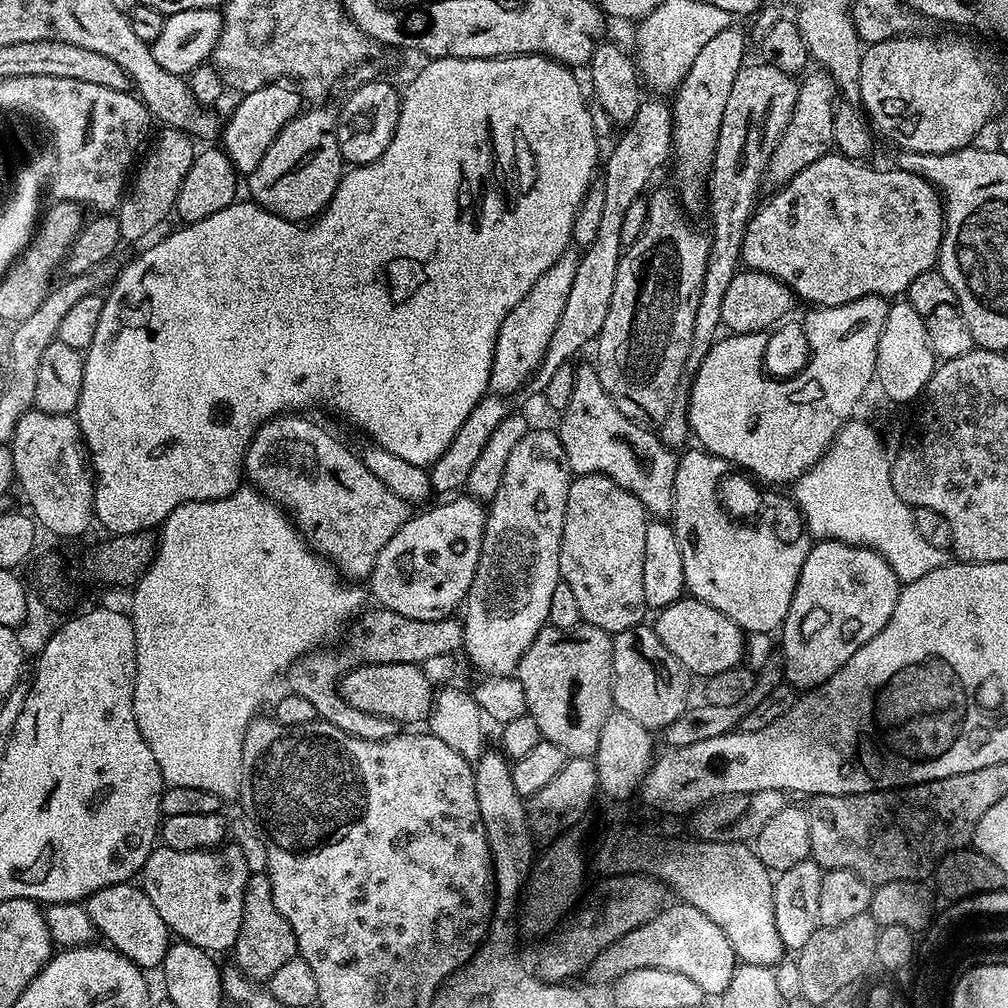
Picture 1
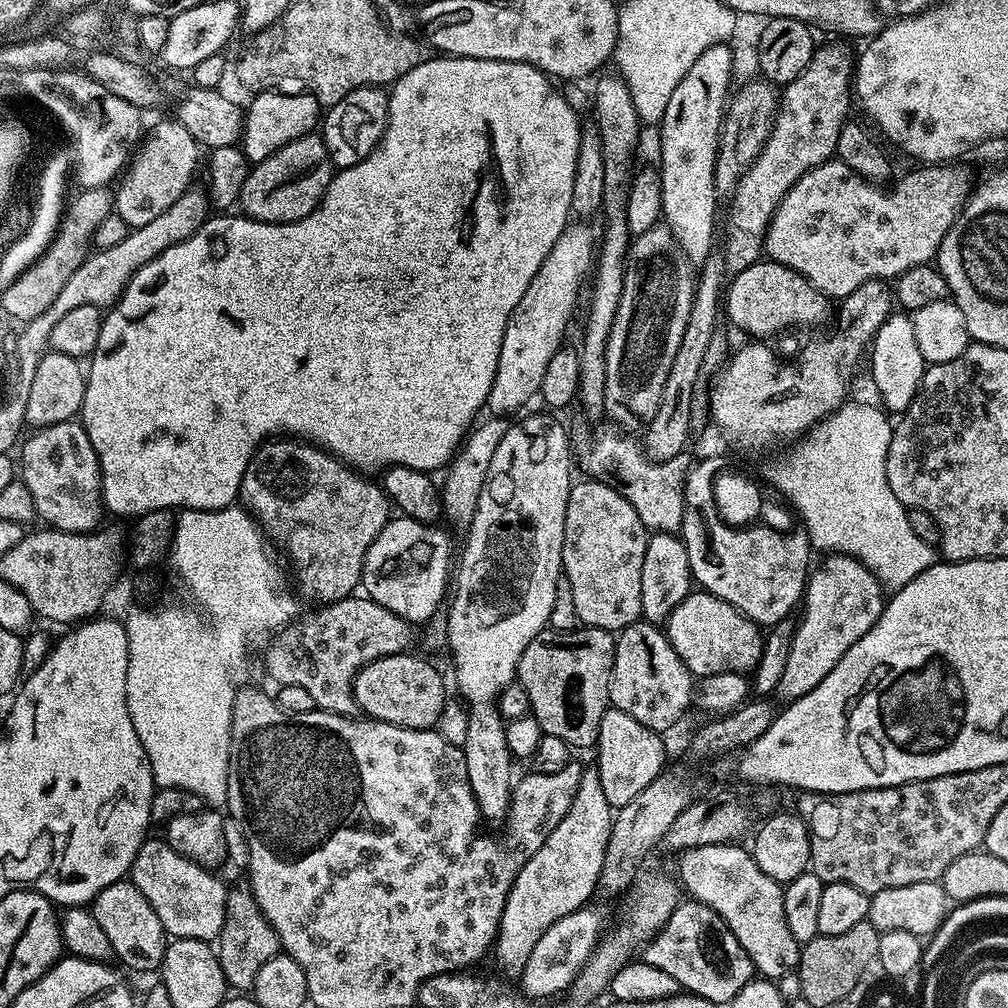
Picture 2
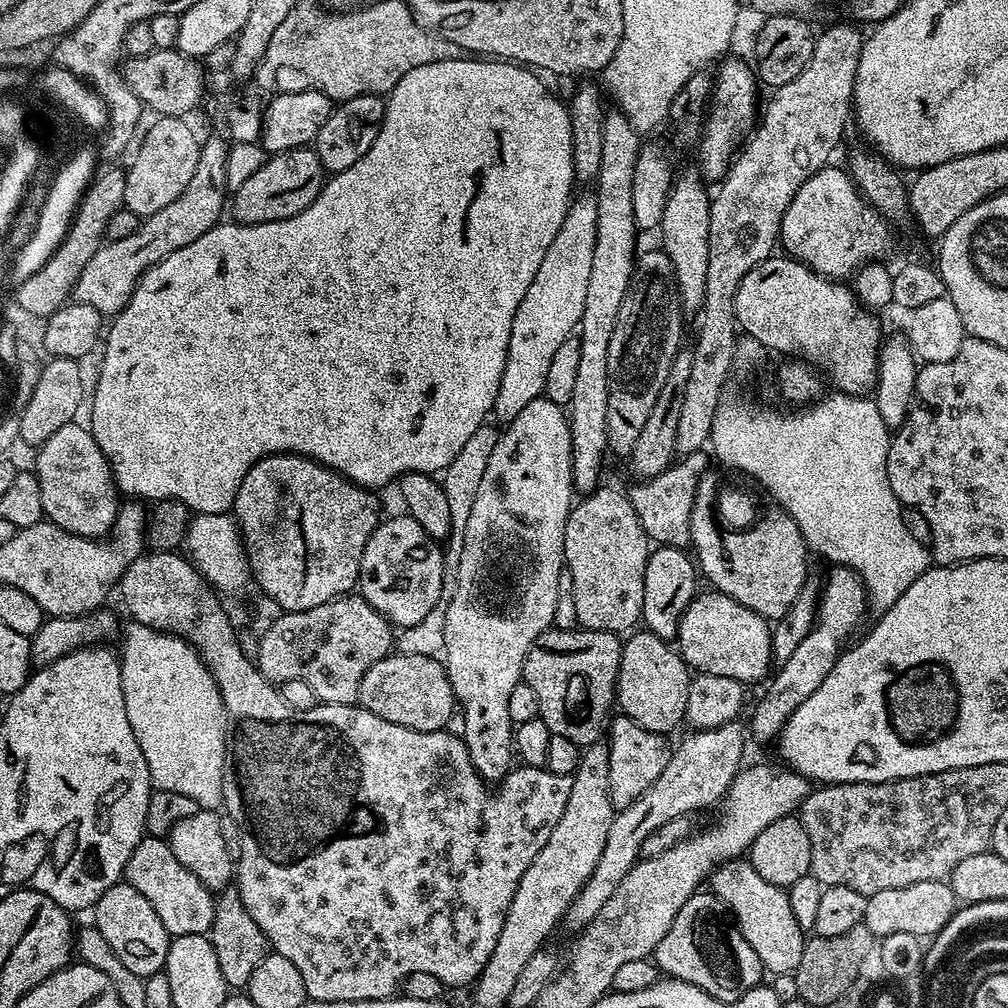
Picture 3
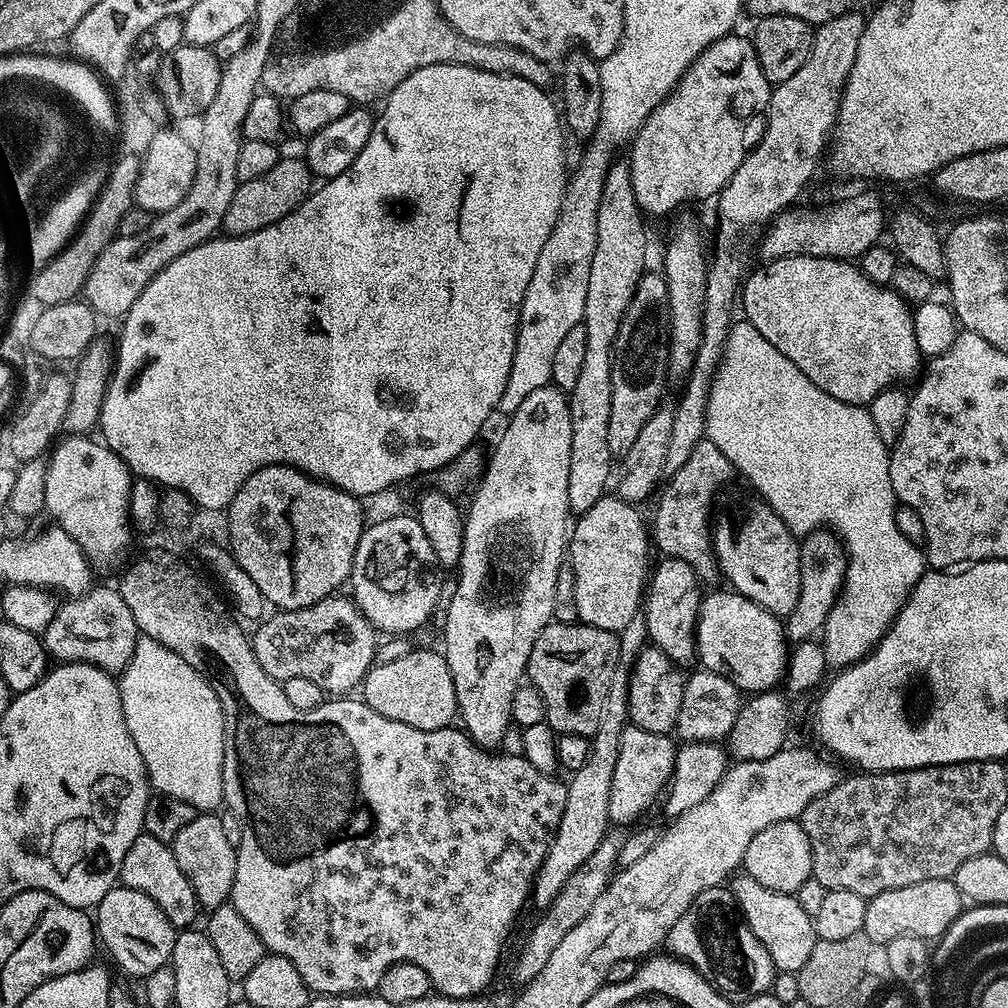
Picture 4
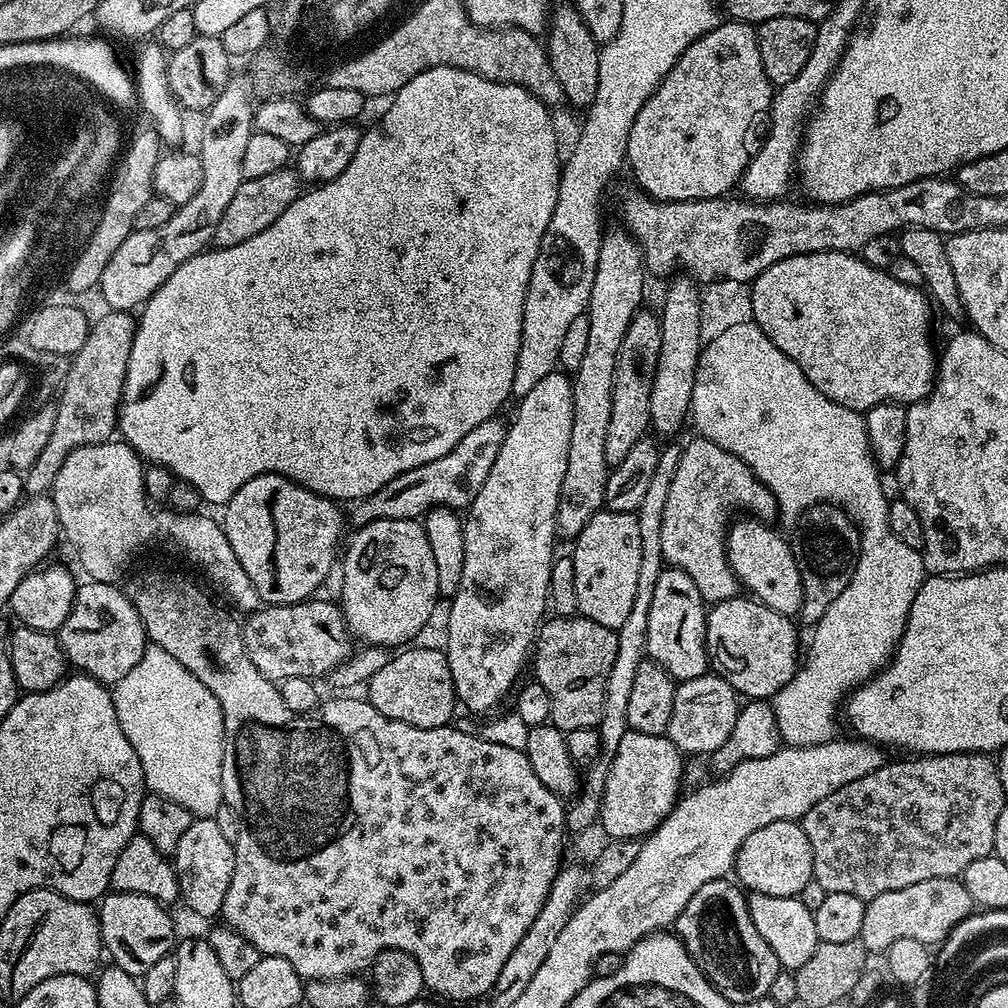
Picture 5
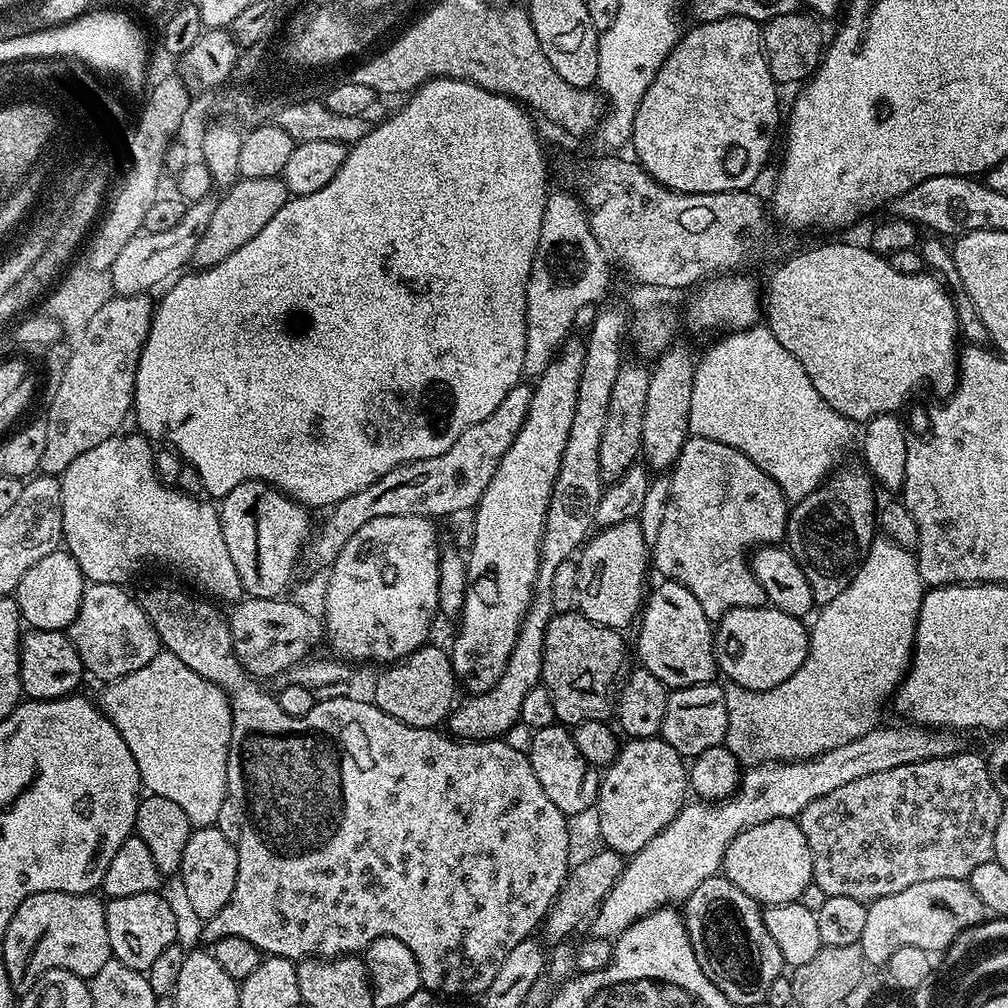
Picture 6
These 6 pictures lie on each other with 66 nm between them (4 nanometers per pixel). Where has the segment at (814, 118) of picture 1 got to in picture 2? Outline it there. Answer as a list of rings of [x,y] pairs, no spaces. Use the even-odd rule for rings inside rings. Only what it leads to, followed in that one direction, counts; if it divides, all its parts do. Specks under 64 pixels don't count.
[[[838,42],[842,44],[828,44],[825,48],[822,46],[817,47],[813,54],[812,61],[806,66],[804,70],[792,82],[783,85],[782,91],[778,96],[778,107],[776,109],[776,121],[772,124],[772,129],[770,134],[766,138],[766,142],[762,146],[762,150],[758,154],[758,158],[754,161],[750,167],[746,170],[746,174],[740,180],[740,184],[736,187],[736,191],[732,193],[730,197],[730,203],[732,203],[732,209],[728,212],[728,225],[723,225],[722,228],[722,240],[724,236],[724,249],[722,249],[722,255],[724,258],[724,267],[729,273],[735,274],[746,270],[752,264],[757,263],[761,259],[762,253],[764,251],[764,236],[768,232],[768,227],[772,221],[772,215],[778,210],[778,206],[782,202],[782,198],[786,198],[786,194],[794,186],[794,182],[798,182],[798,178],[802,178],[802,174],[806,174],[810,170],[814,170],[819,166],[819,164],[824,164],[828,160],[833,159],[836,143],[838,142],[838,134],[840,133],[840,127],[849,119],[848,116],[848,92],[850,96],[850,89],[854,84],[854,52],[847,48],[847,43]]]

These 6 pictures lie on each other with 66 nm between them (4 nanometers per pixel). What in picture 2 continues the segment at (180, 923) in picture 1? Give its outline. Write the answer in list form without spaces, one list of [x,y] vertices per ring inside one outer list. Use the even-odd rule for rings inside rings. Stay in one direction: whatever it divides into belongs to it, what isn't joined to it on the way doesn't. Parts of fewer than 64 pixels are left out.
[[[145,839],[144,845],[134,858],[130,873],[132,884],[140,891],[142,898],[146,898],[150,906],[154,906],[154,914],[158,914],[158,922],[162,922],[164,931],[169,937],[182,940],[215,941],[219,937],[226,918],[229,885],[223,884],[216,874],[203,868],[201,864],[196,864],[190,858],[175,852],[163,839],[152,839]]]

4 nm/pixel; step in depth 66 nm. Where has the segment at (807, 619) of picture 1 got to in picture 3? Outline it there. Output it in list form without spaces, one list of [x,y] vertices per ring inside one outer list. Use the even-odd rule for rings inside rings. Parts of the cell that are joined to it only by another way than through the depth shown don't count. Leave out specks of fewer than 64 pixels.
[[[843,566],[833,567],[831,571],[828,581],[825,579],[822,584],[820,607],[816,609],[816,624],[810,630],[810,634],[806,634],[805,641],[794,650],[789,661],[779,665],[775,671],[776,676],[774,674],[771,677],[772,682],[752,710],[748,732],[760,742],[775,741],[785,722],[789,720],[790,714],[810,698],[810,694],[814,694],[818,686],[822,686],[826,674],[830,674],[834,662],[845,647],[844,639],[859,626],[860,619],[863,618],[864,612],[866,613],[868,595],[860,575]]]

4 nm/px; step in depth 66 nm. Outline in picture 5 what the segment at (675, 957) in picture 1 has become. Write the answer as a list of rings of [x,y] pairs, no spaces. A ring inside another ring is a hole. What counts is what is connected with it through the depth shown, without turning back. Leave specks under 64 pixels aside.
[[[731,879],[706,882],[702,890],[686,902],[674,932],[692,955],[692,961],[704,971],[704,976],[734,1006],[765,999],[774,978],[782,971],[774,950],[766,946],[754,926],[754,918],[750,918],[748,896],[741,885]]]

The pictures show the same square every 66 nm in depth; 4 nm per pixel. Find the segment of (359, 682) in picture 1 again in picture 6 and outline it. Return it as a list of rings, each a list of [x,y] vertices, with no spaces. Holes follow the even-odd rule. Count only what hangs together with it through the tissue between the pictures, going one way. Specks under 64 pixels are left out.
[[[432,642],[425,643],[423,648],[397,660],[385,667],[372,688],[371,699],[390,718],[398,718],[406,726],[415,728],[439,729],[452,715],[457,703],[456,671],[452,669],[452,658],[447,651],[435,648]]]

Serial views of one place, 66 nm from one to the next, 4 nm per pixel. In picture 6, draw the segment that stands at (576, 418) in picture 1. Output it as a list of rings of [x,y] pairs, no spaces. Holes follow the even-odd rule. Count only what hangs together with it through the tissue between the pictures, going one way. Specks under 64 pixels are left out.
[[[693,435],[682,446],[670,475],[670,502],[666,518],[662,518],[662,530],[658,530],[658,542],[650,548],[651,567],[655,571],[657,568],[663,579],[686,586],[702,602],[702,610],[713,622],[735,608],[761,607],[765,603],[764,591],[752,573],[749,552],[753,546],[776,546],[785,539],[790,501],[782,494],[778,482],[754,466],[746,454],[734,450],[734,446]]]

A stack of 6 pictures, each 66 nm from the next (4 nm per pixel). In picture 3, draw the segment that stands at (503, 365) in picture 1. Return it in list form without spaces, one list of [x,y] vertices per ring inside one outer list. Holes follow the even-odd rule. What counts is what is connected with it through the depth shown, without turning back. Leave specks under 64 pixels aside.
[[[577,195],[568,205],[562,227],[558,229],[554,242],[550,242],[550,250],[546,250],[546,258],[542,258],[542,266],[538,266],[538,274],[534,274],[534,282],[530,282],[530,290],[526,290],[514,314],[510,346],[506,350],[506,370],[502,370],[498,398],[494,398],[492,407],[495,419],[507,422],[518,418],[525,406],[544,396],[546,373],[550,371],[554,353],[580,327],[582,310],[586,306],[586,285],[590,283],[590,262],[594,258],[597,226],[595,195]]]

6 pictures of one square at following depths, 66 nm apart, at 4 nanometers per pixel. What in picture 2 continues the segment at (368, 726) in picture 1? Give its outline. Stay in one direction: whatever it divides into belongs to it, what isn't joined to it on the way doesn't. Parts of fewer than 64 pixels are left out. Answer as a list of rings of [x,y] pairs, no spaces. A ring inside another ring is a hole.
[[[360,594],[319,608],[313,616],[301,615],[273,635],[263,653],[264,664],[277,685],[302,686],[314,698],[319,711],[352,716],[357,711],[352,693],[356,675],[378,658],[409,651],[413,647],[413,625]]]

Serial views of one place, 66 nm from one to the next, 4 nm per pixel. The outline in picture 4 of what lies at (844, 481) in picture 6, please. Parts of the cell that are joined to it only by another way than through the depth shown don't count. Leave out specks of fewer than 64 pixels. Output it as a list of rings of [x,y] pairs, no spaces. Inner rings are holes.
[[[813,530],[799,541],[800,545],[800,589],[796,608],[783,617],[784,637],[789,645],[804,641],[815,641],[823,633],[824,623],[830,610],[840,599],[844,586],[844,575],[848,569],[848,557],[839,536],[830,530]]]

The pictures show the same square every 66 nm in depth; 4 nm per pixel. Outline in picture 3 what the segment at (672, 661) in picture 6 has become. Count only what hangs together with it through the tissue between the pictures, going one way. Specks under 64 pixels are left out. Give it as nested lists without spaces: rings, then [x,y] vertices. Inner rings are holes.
[[[656,546],[649,551],[642,590],[642,610],[644,611],[642,624],[647,631],[663,640],[675,641],[676,631],[680,629],[682,614],[692,601],[692,597],[698,592],[696,576],[698,580],[697,565],[685,549]]]

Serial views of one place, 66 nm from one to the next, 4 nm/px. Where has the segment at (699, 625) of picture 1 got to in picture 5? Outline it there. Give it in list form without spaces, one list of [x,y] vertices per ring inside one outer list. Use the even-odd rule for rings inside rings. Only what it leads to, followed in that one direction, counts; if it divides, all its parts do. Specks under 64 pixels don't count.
[[[738,594],[729,600],[723,600],[711,605],[707,609],[708,621],[706,622],[706,646],[708,647],[708,659],[718,667],[719,675],[730,682],[732,689],[741,697],[749,701],[774,698],[794,678],[798,661],[802,656],[802,644],[800,648],[800,636],[796,633],[793,617],[778,614],[778,610],[770,610],[770,606],[761,604],[755,598]]]

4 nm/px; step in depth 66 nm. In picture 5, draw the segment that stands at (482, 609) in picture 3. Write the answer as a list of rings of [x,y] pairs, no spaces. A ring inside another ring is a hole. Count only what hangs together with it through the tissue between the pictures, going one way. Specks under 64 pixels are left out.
[[[557,370],[546,374],[530,394],[519,397],[516,408],[516,421],[507,425],[508,433],[502,442],[502,450],[498,450],[498,458],[494,458],[494,466],[490,466],[490,474],[486,474],[486,482],[482,482],[482,490],[478,490],[478,498],[474,498],[470,511],[464,520],[464,545],[466,558],[462,562],[462,582],[458,586],[456,595],[451,597],[452,609],[448,612],[448,648],[446,655],[450,674],[454,678],[456,698],[461,705],[464,704],[472,712],[488,712],[496,708],[504,700],[504,695],[512,688],[512,683],[520,676],[524,668],[524,659],[529,659],[534,648],[536,634],[550,608],[550,574],[552,573],[552,543],[558,540],[556,527],[556,511],[562,490],[562,478],[566,478],[566,458],[570,454],[570,426],[574,426],[574,394],[572,393],[572,376]]]

